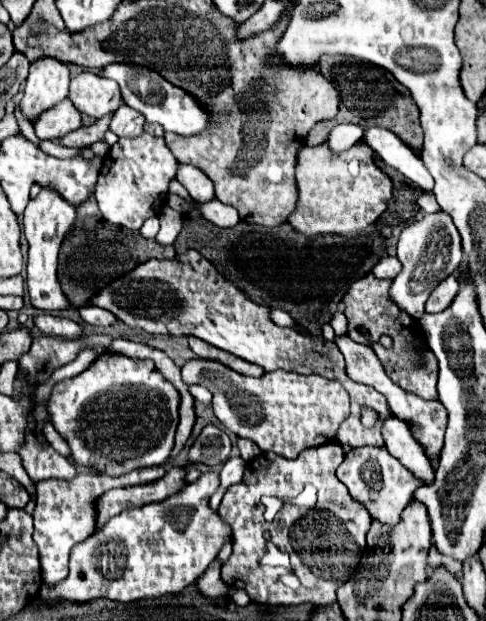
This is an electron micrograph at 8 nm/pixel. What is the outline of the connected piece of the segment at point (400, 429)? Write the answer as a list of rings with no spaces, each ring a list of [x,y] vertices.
[[[398,418],[386,420],[382,426],[382,436],[386,440],[388,452],[396,460],[400,460],[422,484],[428,486],[434,482],[432,462],[428,460],[422,446],[414,440],[410,428],[402,420],[398,420]]]

